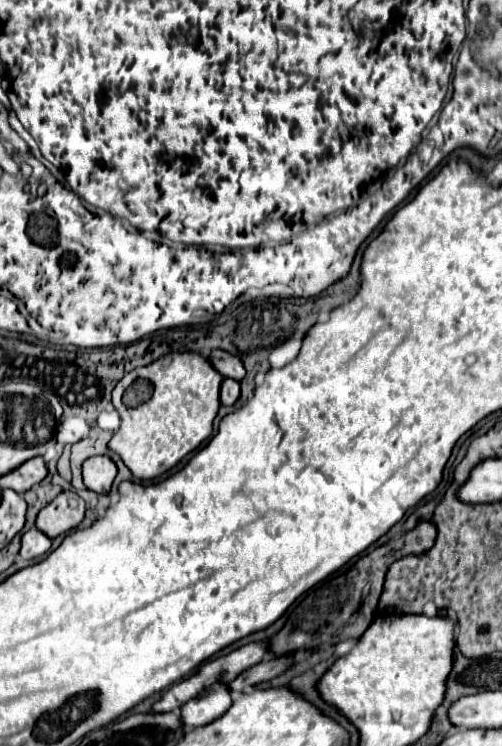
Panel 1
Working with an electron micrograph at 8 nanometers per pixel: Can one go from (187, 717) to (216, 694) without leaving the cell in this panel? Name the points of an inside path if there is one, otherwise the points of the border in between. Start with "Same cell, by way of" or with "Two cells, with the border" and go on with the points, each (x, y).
Same cell, by way of (207, 714)

